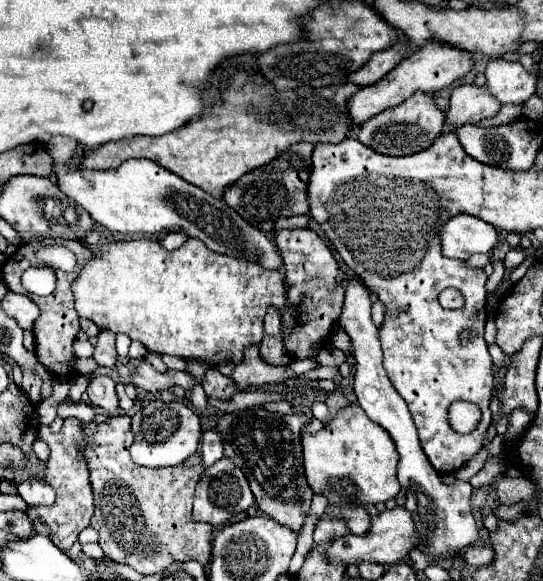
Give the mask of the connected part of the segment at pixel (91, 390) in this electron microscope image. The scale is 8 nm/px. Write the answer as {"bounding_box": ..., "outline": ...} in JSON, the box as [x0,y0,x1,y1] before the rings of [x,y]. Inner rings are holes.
{"bounding_box":[87,376,119,412],"outline":[[[95,376],[87,386],[87,396],[93,406],[103,408],[107,412],[113,412],[119,408],[117,392],[115,392],[115,380],[109,376]]]}

